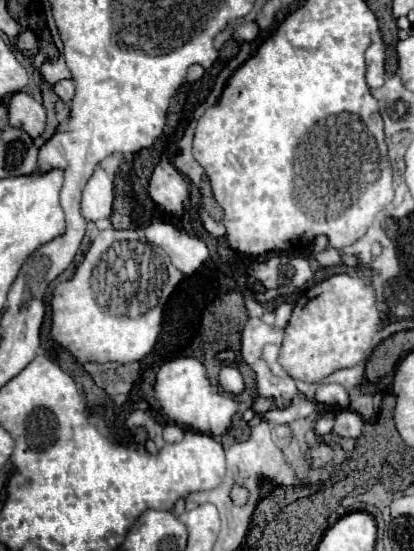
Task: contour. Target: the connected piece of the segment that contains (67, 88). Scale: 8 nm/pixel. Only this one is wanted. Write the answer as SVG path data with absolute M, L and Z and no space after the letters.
M61 80L55 84L55 94L65 102L65 104L71 104L71 98L75 94L75 86L73 86L73 80Z

